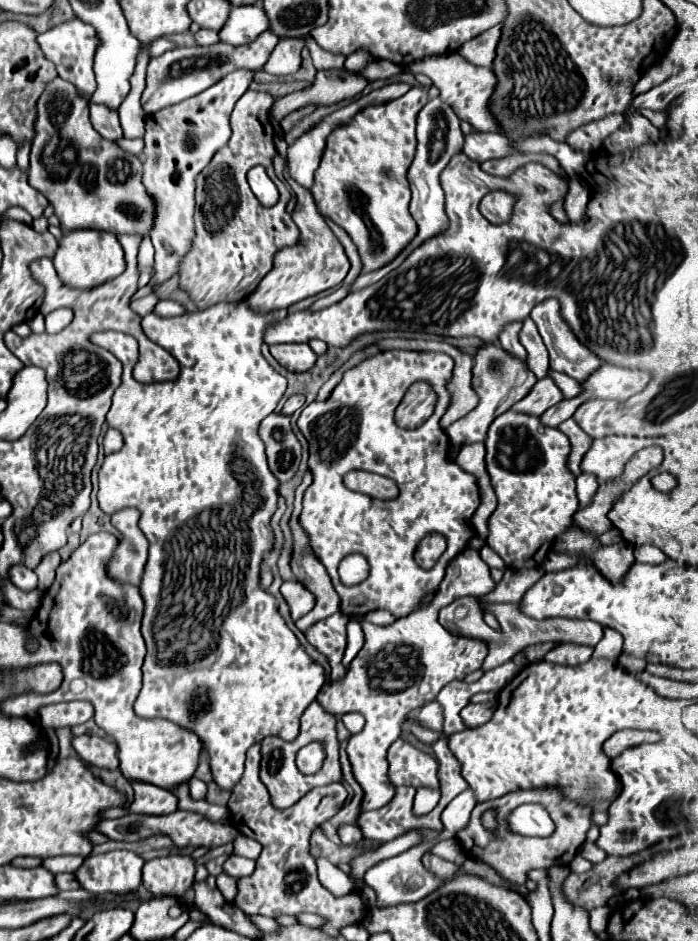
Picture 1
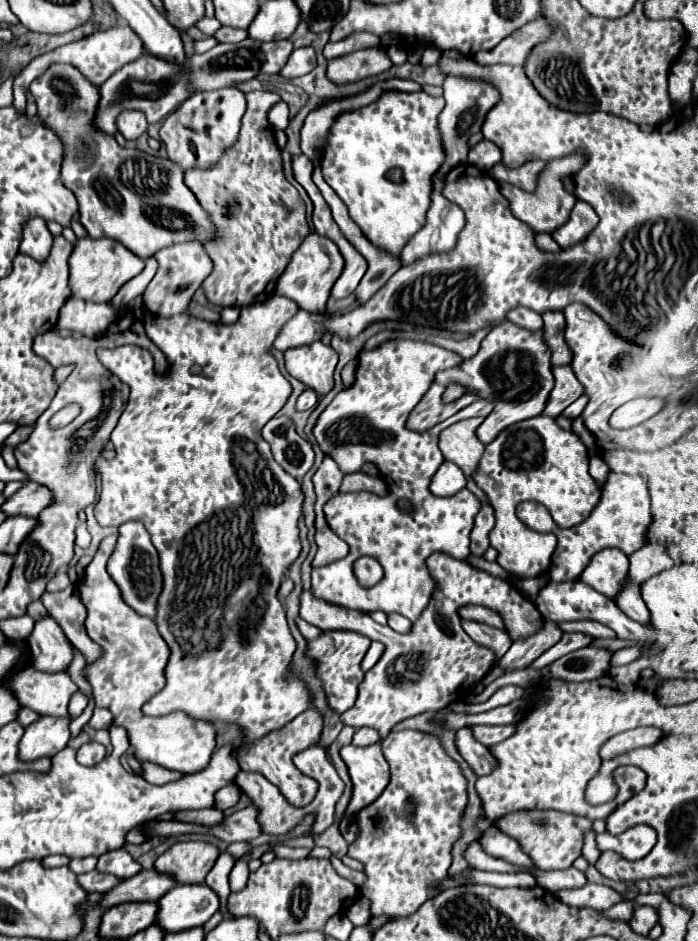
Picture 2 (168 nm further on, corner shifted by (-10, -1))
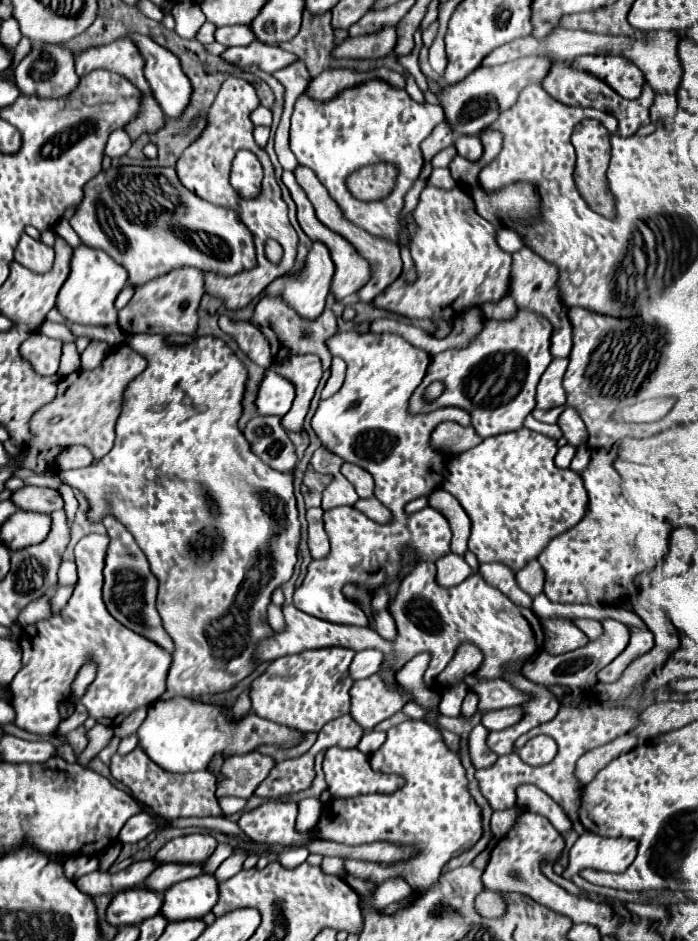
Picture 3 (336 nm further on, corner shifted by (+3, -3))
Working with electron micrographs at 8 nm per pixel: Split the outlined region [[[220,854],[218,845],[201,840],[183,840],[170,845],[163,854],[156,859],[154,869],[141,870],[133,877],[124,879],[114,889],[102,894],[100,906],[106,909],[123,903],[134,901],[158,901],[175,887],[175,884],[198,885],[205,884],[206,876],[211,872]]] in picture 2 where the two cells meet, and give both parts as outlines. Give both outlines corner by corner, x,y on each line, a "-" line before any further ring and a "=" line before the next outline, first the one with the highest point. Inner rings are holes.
183,840
170,845
156,859
154,869
159,873
168,873
174,877
176,884
198,885
205,884
206,876
211,872
220,854
218,845
201,840
=
156,869
141,870
133,877
124,879
114,889
102,894
100,906
106,909
134,901
158,901
175,887
174,877
159,873

